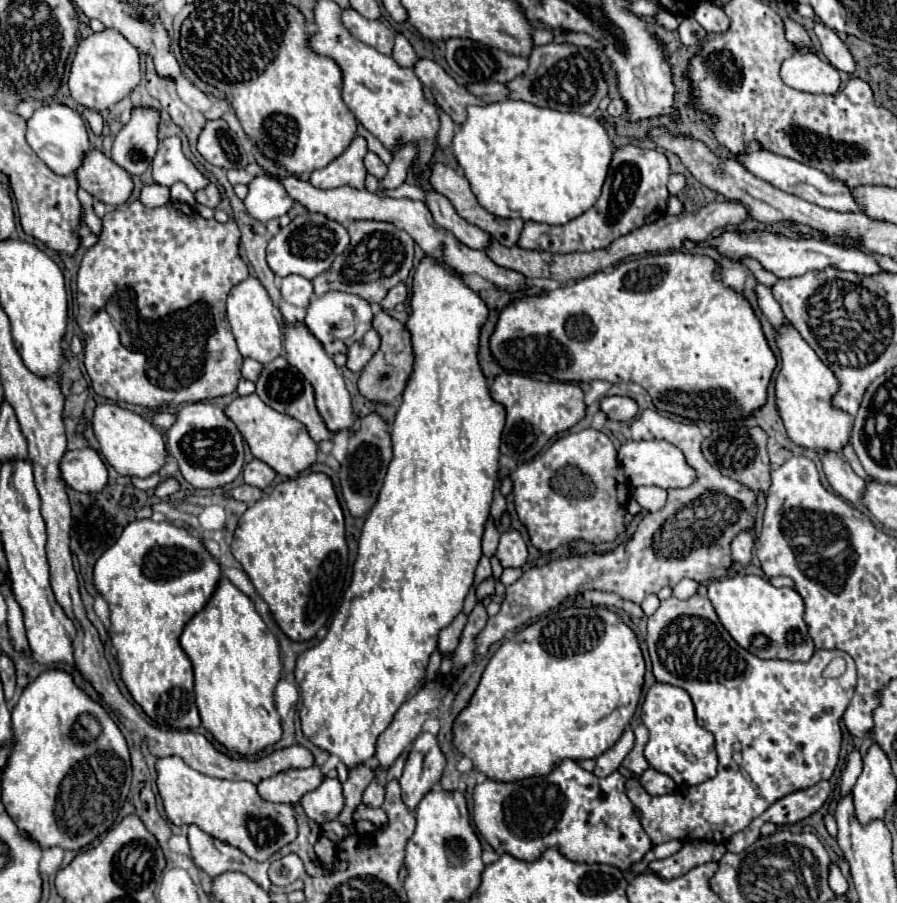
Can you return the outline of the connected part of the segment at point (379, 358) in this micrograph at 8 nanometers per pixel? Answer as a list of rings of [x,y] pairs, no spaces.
[[[378,310],[374,314],[374,330],[380,334],[380,350],[372,356],[372,360],[362,368],[360,378],[358,378],[358,390],[360,394],[374,402],[374,404],[394,404],[396,398],[400,398],[400,394],[404,392],[406,380],[412,374],[412,346],[410,346],[410,336],[404,330],[402,322],[398,322],[396,318],[392,318],[388,312]]]

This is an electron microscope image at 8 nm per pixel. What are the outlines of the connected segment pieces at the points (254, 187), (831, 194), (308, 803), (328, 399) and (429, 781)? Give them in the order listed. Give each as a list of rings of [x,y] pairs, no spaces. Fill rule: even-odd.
[[[256,176],[248,184],[248,196],[244,204],[250,216],[254,216],[260,222],[266,222],[286,214],[294,202],[292,198],[288,198],[284,186],[280,186],[278,182],[272,182],[266,176]]]
[[[752,142],[748,146],[748,154],[738,156],[738,162],[742,166],[746,166],[758,178],[762,178],[762,180],[770,182],[772,186],[776,186],[776,188],[780,188],[780,190],[784,190],[788,194],[794,194],[794,196],[798,196],[798,198],[802,198],[806,202],[812,202],[812,204],[818,204],[822,208],[828,208],[828,210],[834,210],[834,212],[842,212],[842,214],[848,214],[848,212],[864,214],[862,204],[856,200],[852,188],[844,180],[830,178],[822,170],[816,170],[812,166],[804,166],[802,162],[796,162],[792,158],[784,158],[784,156],[776,156],[772,152],[760,150],[760,146],[756,142]]]
[[[324,778],[318,790],[312,794],[304,794],[302,808],[310,820],[316,824],[326,824],[332,820],[338,820],[342,808],[344,808],[344,796],[342,796],[342,784],[332,778]]]
[[[284,322],[284,346],[288,352],[286,354],[288,362],[292,362],[292,366],[296,366],[306,376],[306,380],[312,384],[314,396],[316,396],[316,408],[318,408],[324,424],[328,426],[328,430],[334,434],[338,434],[342,430],[352,430],[352,426],[356,422],[356,412],[352,408],[350,392],[344,384],[340,370],[336,368],[332,358],[324,352],[320,342],[310,334],[310,330],[306,326],[296,328],[296,326],[290,326]]]
[[[422,732],[412,744],[408,762],[400,776],[402,802],[408,810],[414,810],[418,802],[432,790],[434,782],[440,780],[446,758],[438,746],[436,736]]]

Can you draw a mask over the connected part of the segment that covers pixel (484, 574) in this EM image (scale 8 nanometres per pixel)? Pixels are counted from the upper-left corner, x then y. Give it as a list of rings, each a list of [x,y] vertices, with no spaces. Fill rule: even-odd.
[[[482,556],[482,558],[480,558],[480,564],[478,564],[478,568],[476,568],[476,576],[474,576],[474,584],[478,586],[480,582],[488,580],[490,576],[492,576],[492,570],[490,570],[490,560],[488,560],[486,556]]]

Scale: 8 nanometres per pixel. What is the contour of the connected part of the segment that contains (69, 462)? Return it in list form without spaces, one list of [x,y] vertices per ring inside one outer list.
[[[92,448],[66,452],[60,470],[66,484],[78,492],[96,494],[102,492],[108,484],[106,464],[102,462],[100,454]]]

